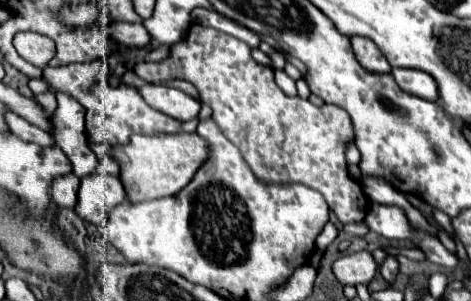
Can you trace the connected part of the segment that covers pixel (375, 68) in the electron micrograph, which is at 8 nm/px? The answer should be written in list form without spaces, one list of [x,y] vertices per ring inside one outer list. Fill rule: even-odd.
[[[355,36],[355,38],[351,38],[351,44],[353,44],[353,52],[355,52],[359,64],[363,68],[367,68],[369,72],[381,72],[383,74],[383,72],[391,70],[387,58],[383,58],[381,50],[369,38]]]

